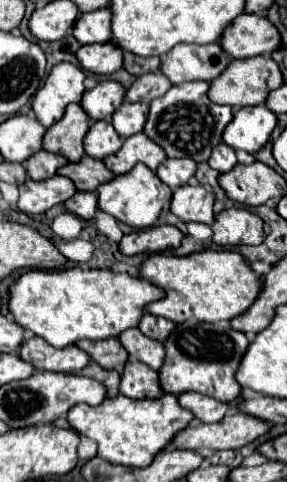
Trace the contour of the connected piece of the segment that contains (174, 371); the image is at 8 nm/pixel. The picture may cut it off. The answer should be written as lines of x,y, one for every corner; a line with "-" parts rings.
187,320
177,324
177,328
169,334
165,342
165,364
159,372
161,388
169,394
183,394
183,392
201,392
221,402
233,402
241,396
241,386
235,380
237,366
249,348
249,340
243,332
233,330
229,322
197,322

